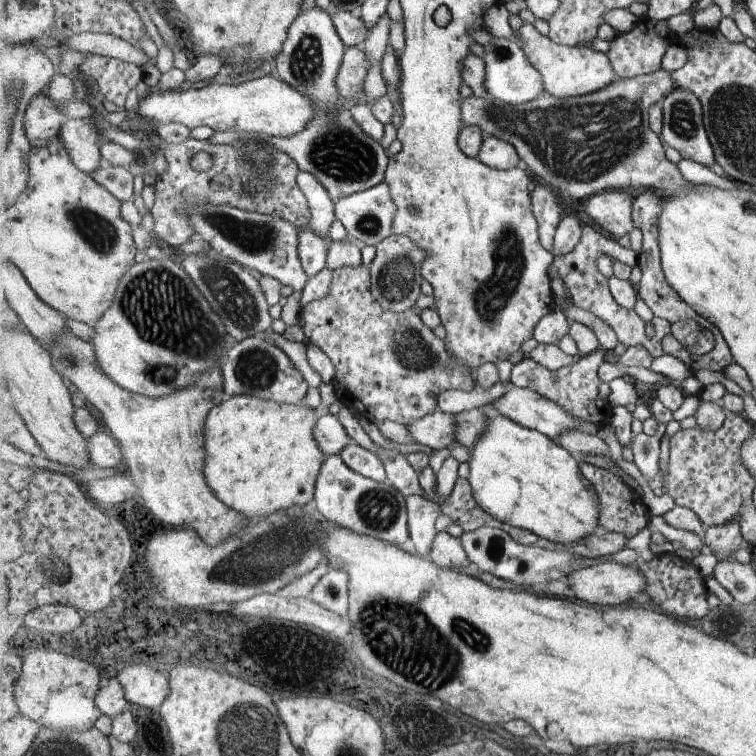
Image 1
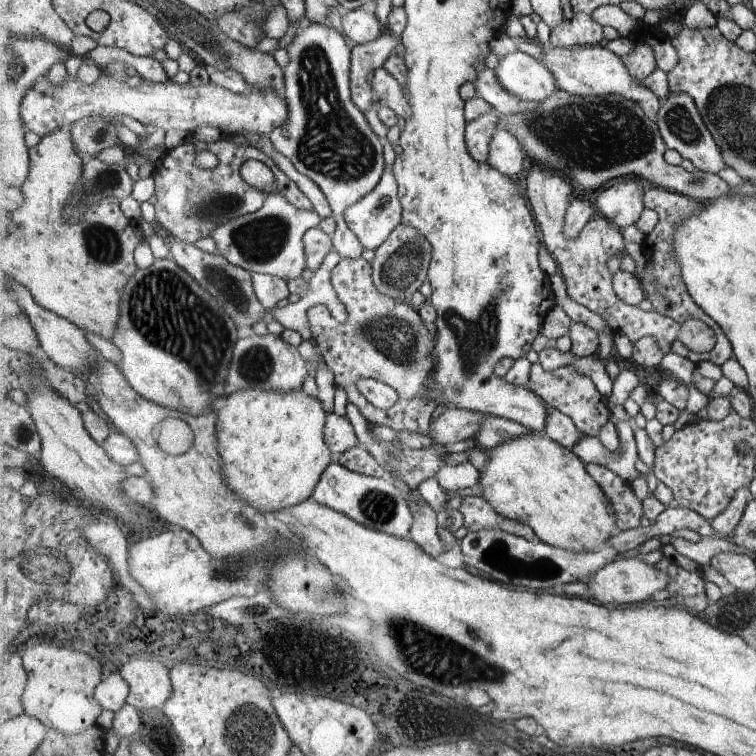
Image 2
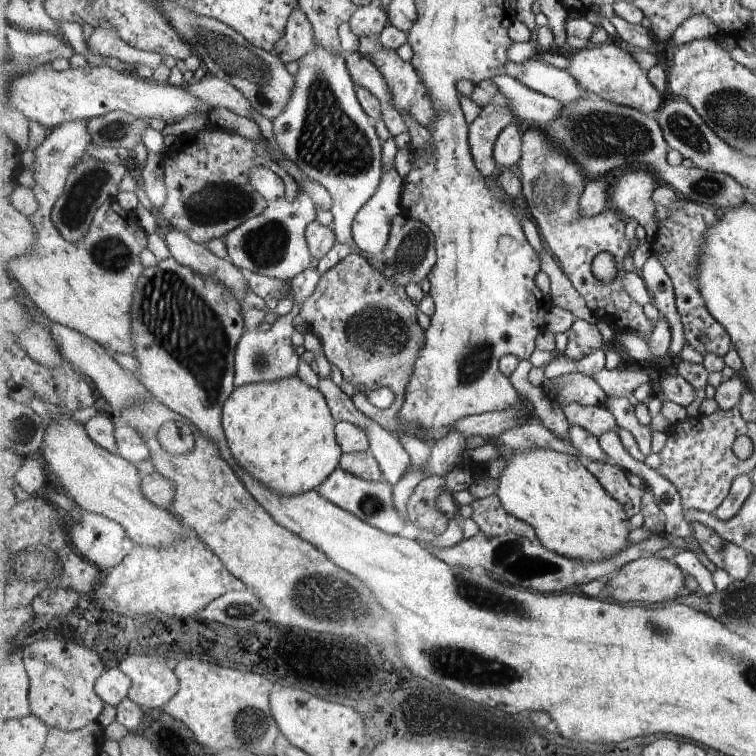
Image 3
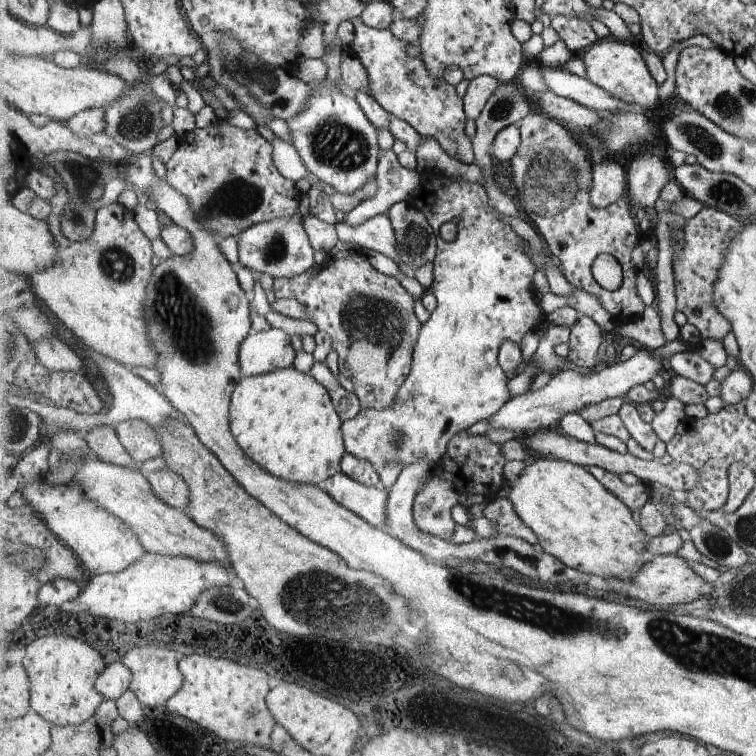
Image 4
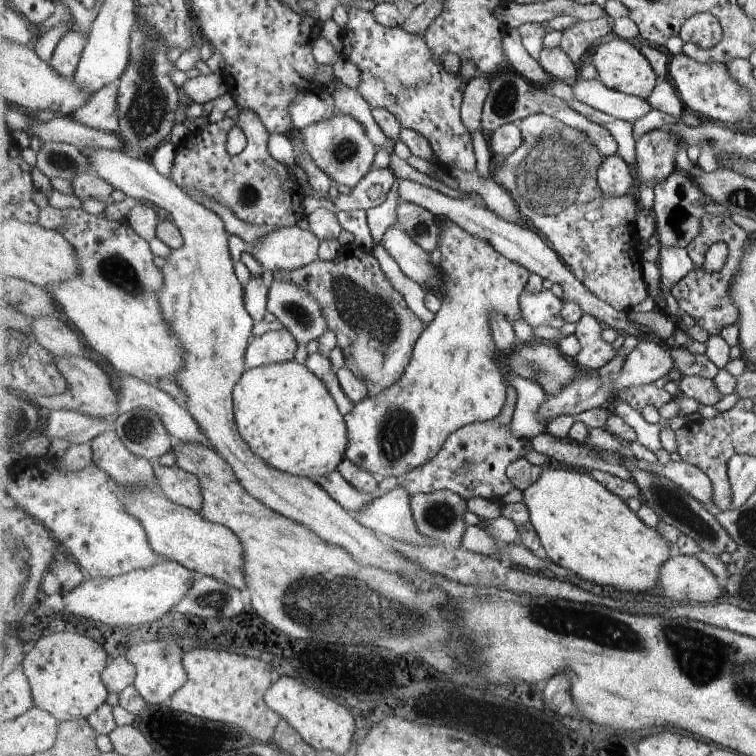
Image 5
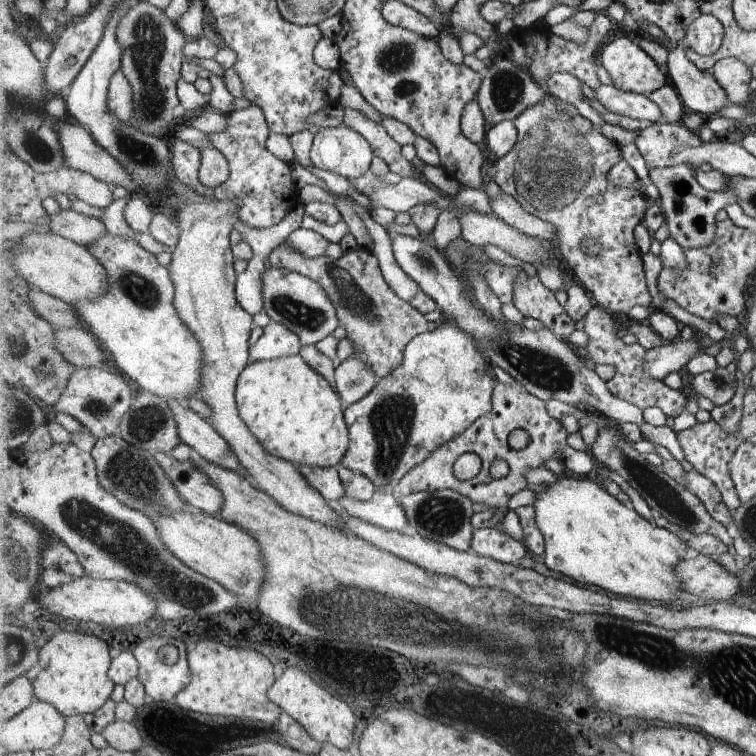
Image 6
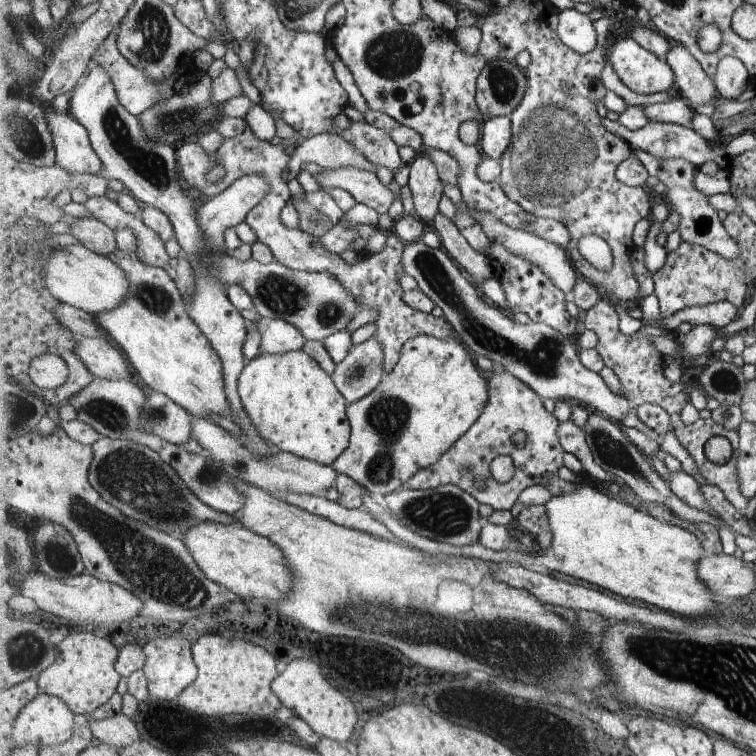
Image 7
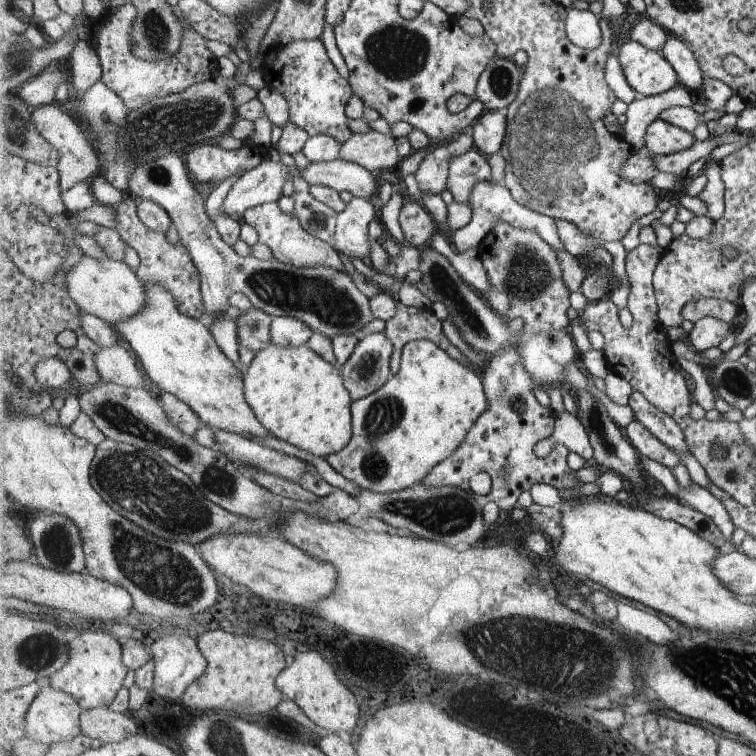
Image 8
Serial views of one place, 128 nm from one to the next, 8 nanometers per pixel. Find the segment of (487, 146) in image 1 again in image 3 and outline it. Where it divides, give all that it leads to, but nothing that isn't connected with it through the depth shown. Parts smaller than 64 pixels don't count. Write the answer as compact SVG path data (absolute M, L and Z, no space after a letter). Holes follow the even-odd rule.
M517 124L505 127L494 146L494 157L500 170L506 171L519 164L522 157L523 137Z

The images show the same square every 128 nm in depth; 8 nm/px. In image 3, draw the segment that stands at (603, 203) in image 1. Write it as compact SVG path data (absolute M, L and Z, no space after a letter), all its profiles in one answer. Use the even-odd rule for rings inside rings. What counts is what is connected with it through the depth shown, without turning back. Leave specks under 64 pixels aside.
M637 169L624 174L611 192L610 206L630 220L634 218L647 232L647 240L653 244L661 221L657 221L654 192L660 181L653 172Z

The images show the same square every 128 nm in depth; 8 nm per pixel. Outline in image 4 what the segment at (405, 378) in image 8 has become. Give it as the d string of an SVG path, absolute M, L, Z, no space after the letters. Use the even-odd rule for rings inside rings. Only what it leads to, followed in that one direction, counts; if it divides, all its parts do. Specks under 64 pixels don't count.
M437 176L437 179L431 180L429 188L427 180L423 184L431 194L429 202L433 205L423 204L421 188L418 187L407 200L427 215L438 236L438 253L430 287L438 298L437 308L422 325L411 374L400 388L396 401L383 410L361 408L352 419L342 424L346 452L371 462L379 471L387 465L406 467L422 459L438 465L457 433L496 415L512 399L507 388L509 378L498 361L501 345L507 339L520 344L523 336L544 324L545 313L535 300L533 278L538 268L526 250L529 244L496 216L484 186L468 183L460 177ZM447 222L456 224L456 236L450 242L441 238L439 232Z

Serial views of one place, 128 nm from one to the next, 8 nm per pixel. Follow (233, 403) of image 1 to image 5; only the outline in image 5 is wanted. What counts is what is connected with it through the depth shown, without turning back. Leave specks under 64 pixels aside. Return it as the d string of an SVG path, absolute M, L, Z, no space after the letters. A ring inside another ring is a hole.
M295 359L243 373L234 390L234 415L250 448L279 470L317 480L337 471L346 458L345 415L323 379Z

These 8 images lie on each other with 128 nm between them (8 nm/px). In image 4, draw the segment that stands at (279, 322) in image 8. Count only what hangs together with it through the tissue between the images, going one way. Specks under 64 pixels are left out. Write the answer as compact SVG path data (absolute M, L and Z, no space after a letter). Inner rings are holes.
M275 328L250 334L240 350L243 378L289 368L295 359L291 335Z

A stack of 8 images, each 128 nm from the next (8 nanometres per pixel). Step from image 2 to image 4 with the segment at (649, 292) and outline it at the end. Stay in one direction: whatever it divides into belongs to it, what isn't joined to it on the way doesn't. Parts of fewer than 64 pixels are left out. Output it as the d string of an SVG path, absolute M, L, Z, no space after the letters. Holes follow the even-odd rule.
M715 207L703 208L687 220L684 243L676 248L674 273L676 278L677 308L685 314L687 322L694 325L702 339L724 338L733 330L732 322L718 309L714 298L714 286L718 282L728 249L735 237L744 231L745 222Z

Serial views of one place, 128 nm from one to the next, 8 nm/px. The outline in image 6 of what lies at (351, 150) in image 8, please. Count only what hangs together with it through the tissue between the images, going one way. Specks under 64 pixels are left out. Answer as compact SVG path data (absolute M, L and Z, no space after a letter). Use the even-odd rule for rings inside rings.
M345 108L344 111L344 124L369 141L375 157L385 159L390 170L400 174L402 178L416 176L414 164L405 160L405 156L401 154L401 145L388 133L385 125L377 124L351 108Z

